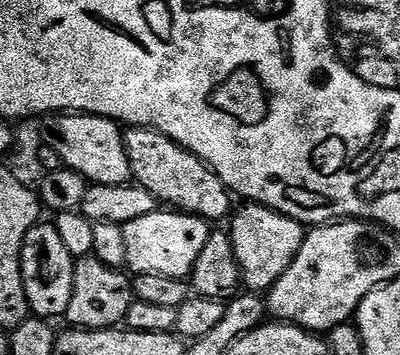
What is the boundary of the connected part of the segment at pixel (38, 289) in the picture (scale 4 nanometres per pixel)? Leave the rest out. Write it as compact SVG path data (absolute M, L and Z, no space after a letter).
M38 224L33 226L23 240L21 249L21 275L23 276L23 288L25 289L25 298L29 301L29 309L36 317L46 320L60 319L67 312L71 304L73 295L73 268L75 259L71 252L67 252L66 246L63 245L63 239L59 236L56 225Z

